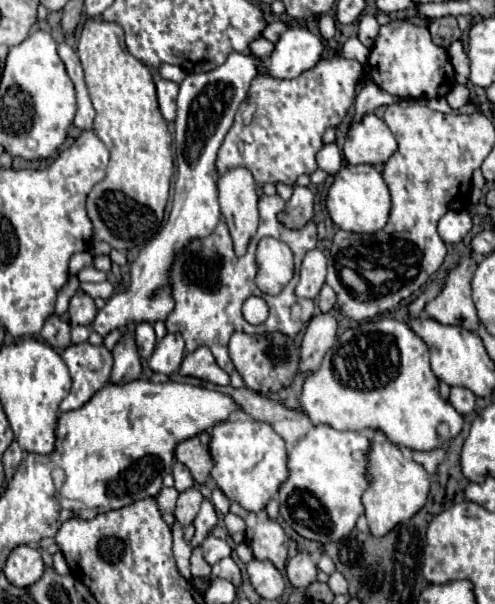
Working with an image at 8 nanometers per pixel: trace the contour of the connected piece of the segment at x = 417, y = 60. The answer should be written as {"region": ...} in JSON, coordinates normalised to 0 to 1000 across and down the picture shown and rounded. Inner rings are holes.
{"region":[[[796,33],[768,46],[768,60],[743,96],[743,126],[788,156],[861,166],[901,159],[917,142],[917,113],[905,86],[873,73],[865,46],[836,43],[824,33]]]}

